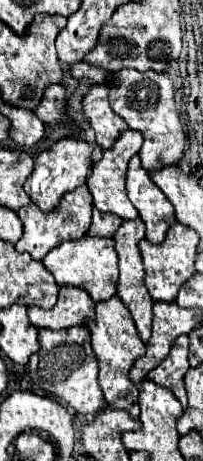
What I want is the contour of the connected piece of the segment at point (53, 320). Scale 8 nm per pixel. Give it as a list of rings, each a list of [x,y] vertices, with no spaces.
[[[60,288],[60,296],[54,308],[44,310],[38,306],[28,308],[30,322],[36,328],[66,330],[72,326],[82,326],[94,318],[94,302],[80,288]]]

